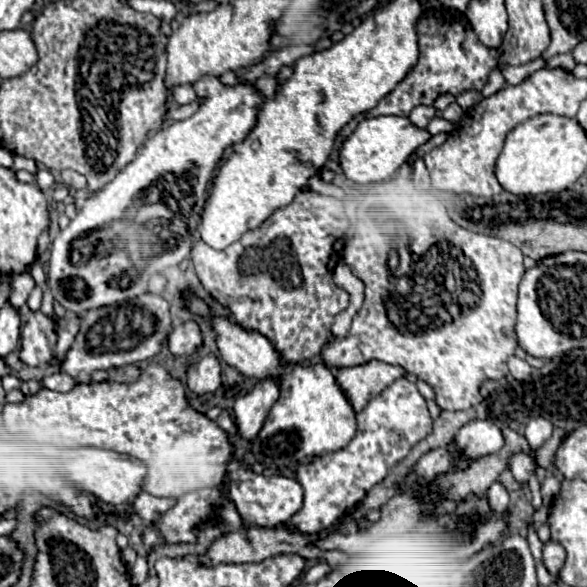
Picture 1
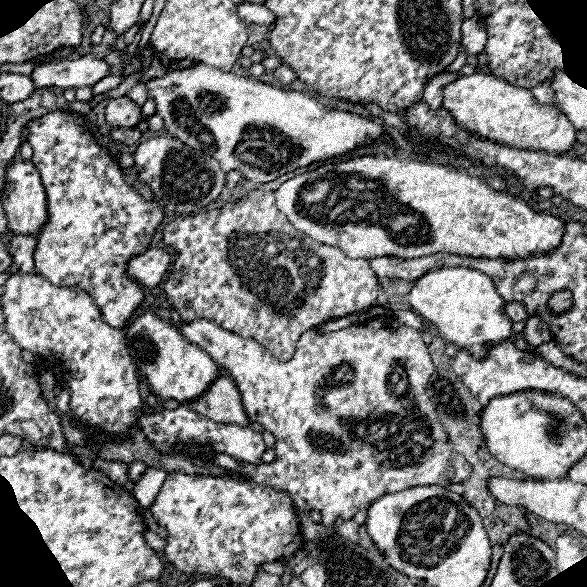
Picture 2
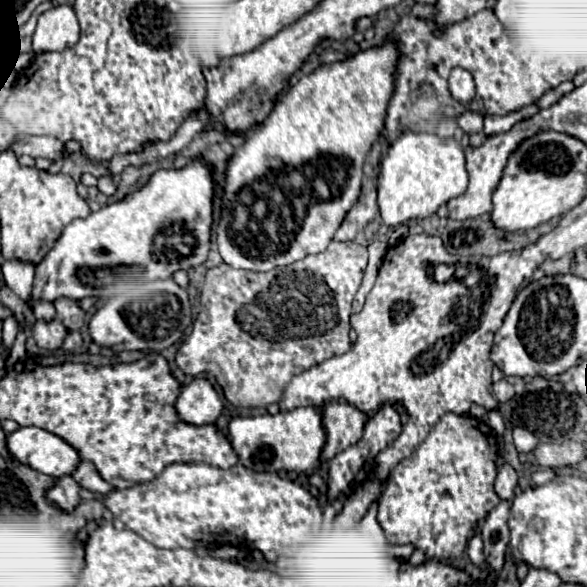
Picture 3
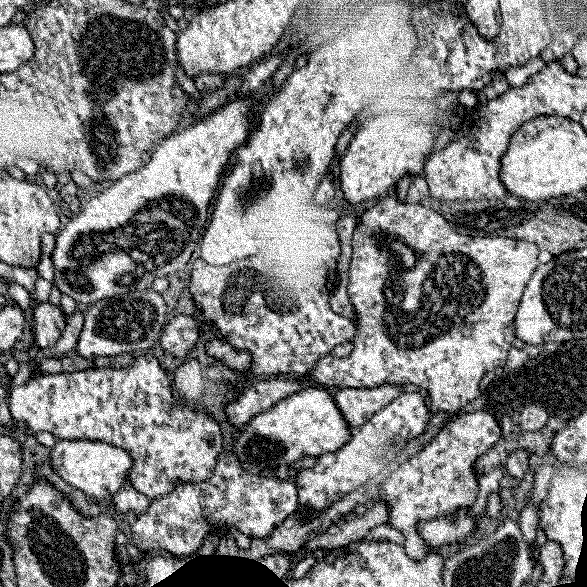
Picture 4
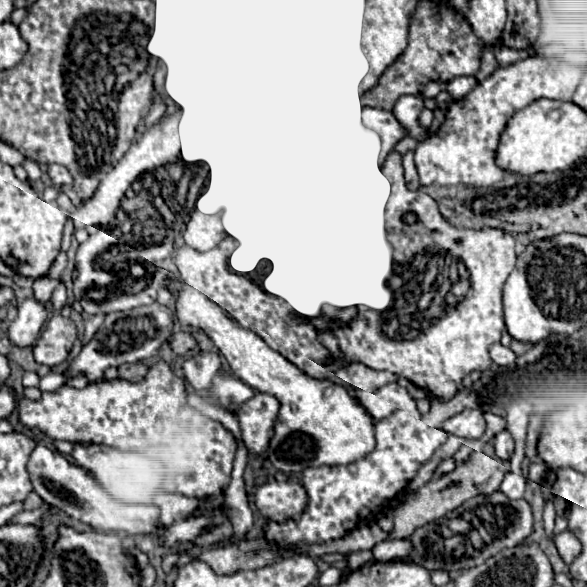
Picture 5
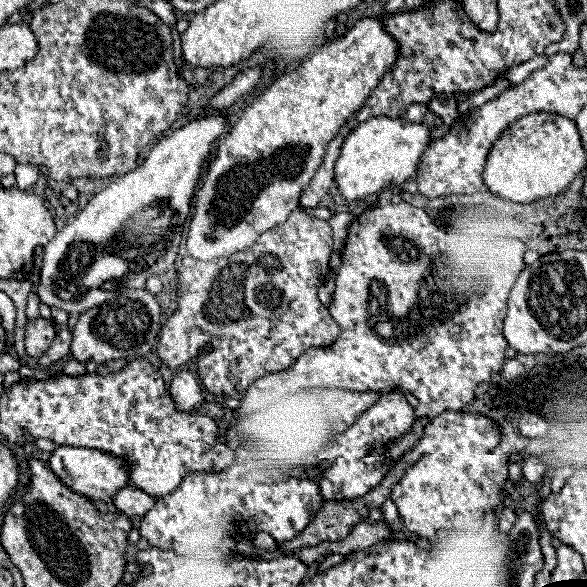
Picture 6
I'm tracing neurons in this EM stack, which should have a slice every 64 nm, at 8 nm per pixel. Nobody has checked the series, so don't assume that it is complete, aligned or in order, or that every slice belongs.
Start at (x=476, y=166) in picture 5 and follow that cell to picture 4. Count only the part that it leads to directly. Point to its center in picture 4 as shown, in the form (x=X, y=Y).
(x=469, y=169)

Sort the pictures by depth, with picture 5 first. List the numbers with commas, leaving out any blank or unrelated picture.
5, 1, 4, 6, 2, 3

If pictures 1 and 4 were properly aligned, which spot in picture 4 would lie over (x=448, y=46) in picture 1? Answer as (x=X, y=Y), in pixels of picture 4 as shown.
(x=448, y=37)

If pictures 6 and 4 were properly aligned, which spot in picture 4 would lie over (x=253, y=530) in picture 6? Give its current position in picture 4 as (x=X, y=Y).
(x=235, y=534)

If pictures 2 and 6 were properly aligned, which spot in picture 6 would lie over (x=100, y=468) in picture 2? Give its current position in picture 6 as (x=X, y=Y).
(x=349, y=551)

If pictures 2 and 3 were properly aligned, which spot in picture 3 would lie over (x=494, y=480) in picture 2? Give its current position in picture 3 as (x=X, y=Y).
(x=553, y=237)

